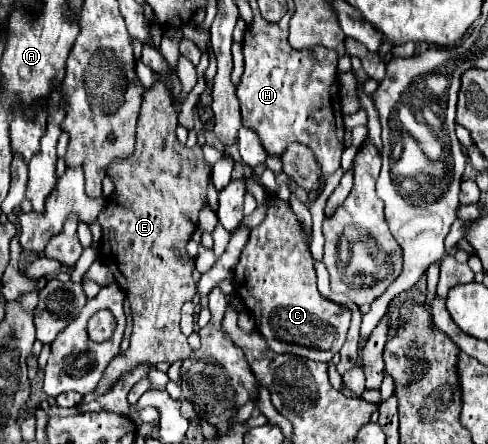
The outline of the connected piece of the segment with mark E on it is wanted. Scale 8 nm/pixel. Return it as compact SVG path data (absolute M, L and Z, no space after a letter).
M156 82L156 86L148 88L142 96L132 156L114 160L108 166L114 192L98 216L98 224L102 226L98 252L100 262L114 272L116 282L130 300L134 332L130 348L112 358L96 392L84 394L82 402L98 400L122 374L136 370L142 362L150 362L152 366L160 362L174 364L176 360L184 362L192 356L192 348L180 330L180 308L196 294L192 280L194 260L186 252L186 242L196 230L198 212L206 200L210 166L204 164L201 146L184 148L178 144L176 126L178 116L172 108L172 98L166 94L164 84Z

